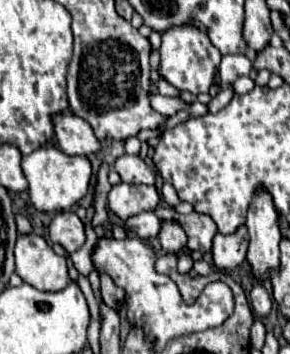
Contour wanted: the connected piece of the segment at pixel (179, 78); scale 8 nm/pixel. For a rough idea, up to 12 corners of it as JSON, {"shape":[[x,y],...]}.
{"shape":[[192,25],[162,35],[160,75],[208,93],[220,51]]}

